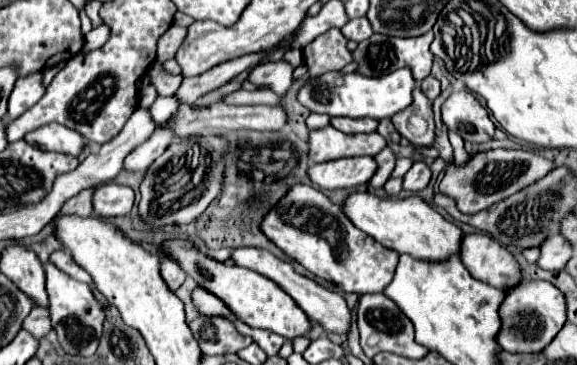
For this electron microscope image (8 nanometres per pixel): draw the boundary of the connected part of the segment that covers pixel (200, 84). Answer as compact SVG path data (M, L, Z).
M263 53L237 57L235 61L225 61L223 65L217 65L215 69L209 69L207 73L201 73L199 77L183 79L175 97L179 99L179 103L193 103L203 93L209 93L211 89L217 89L219 85L225 85L227 81L231 81L235 73L241 73L243 69L247 69L247 65L253 65L255 61L259 61L259 57L263 57Z

